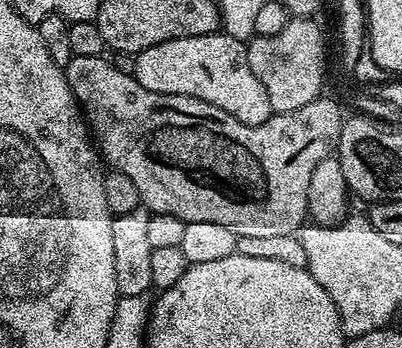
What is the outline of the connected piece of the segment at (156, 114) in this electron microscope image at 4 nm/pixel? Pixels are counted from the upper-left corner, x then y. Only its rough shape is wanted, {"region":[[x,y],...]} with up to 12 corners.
{"region":[[106,56],[67,82],[142,208],[298,234],[345,120],[265,123],[145,91]]}

